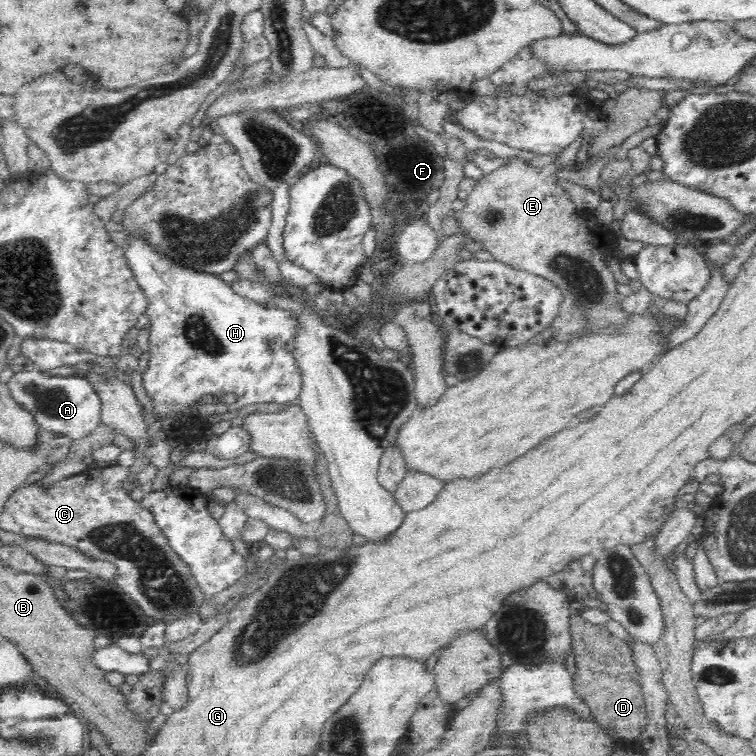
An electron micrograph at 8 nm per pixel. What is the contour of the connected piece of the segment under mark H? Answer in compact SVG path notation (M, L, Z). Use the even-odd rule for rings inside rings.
M129 235L127 239L126 259L146 295L146 314L151 321L148 368L143 374L143 386L152 401L154 415L159 420L176 422L176 427L171 431L172 437L180 442L186 440L187 444L193 440L207 440L201 432L211 431L206 420L208 416L220 416L252 404L286 404L298 401L303 392L303 372L295 356L297 337L301 332L297 314L280 308L266 308L252 302L234 292L230 284L220 277L174 264L169 258L158 254L143 239ZM228 394L234 394L238 400L232 404L200 403L200 398L208 395L218 399Z

